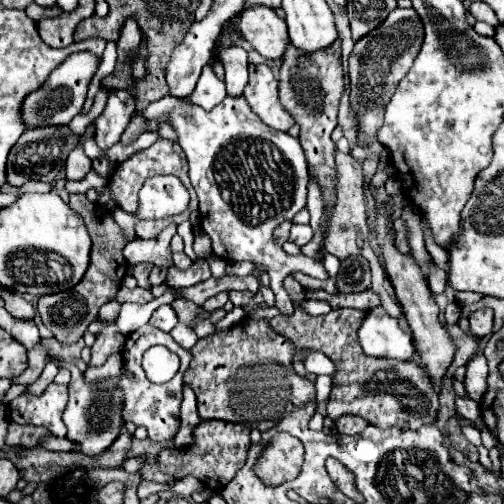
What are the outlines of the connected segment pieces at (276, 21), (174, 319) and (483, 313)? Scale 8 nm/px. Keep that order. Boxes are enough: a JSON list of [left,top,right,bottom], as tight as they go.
[[236,4,288,58],[150,304,178,332],[470,308,492,338]]

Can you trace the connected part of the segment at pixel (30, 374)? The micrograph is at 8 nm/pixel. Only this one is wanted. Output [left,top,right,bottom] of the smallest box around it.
[14,342,48,384]

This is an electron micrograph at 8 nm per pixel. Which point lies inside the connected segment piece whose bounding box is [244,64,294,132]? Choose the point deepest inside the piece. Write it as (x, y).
(261, 91)

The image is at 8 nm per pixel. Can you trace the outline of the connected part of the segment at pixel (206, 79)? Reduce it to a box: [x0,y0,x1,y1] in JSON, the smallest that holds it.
[190,64,226,110]

